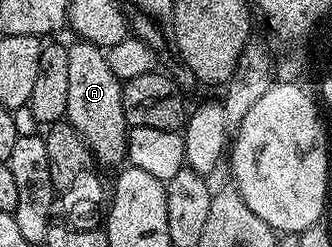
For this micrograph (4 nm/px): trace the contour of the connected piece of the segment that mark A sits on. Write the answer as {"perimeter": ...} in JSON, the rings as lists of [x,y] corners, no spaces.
{"perimeter":[[[75,41],[75,44],[67,47],[67,52],[69,53],[69,105],[65,116],[66,122],[85,141],[85,145],[95,156],[96,164],[104,168],[105,166],[118,168],[127,158],[129,130],[123,112],[123,83],[109,69],[109,61],[104,48],[97,46],[96,43]]]}

